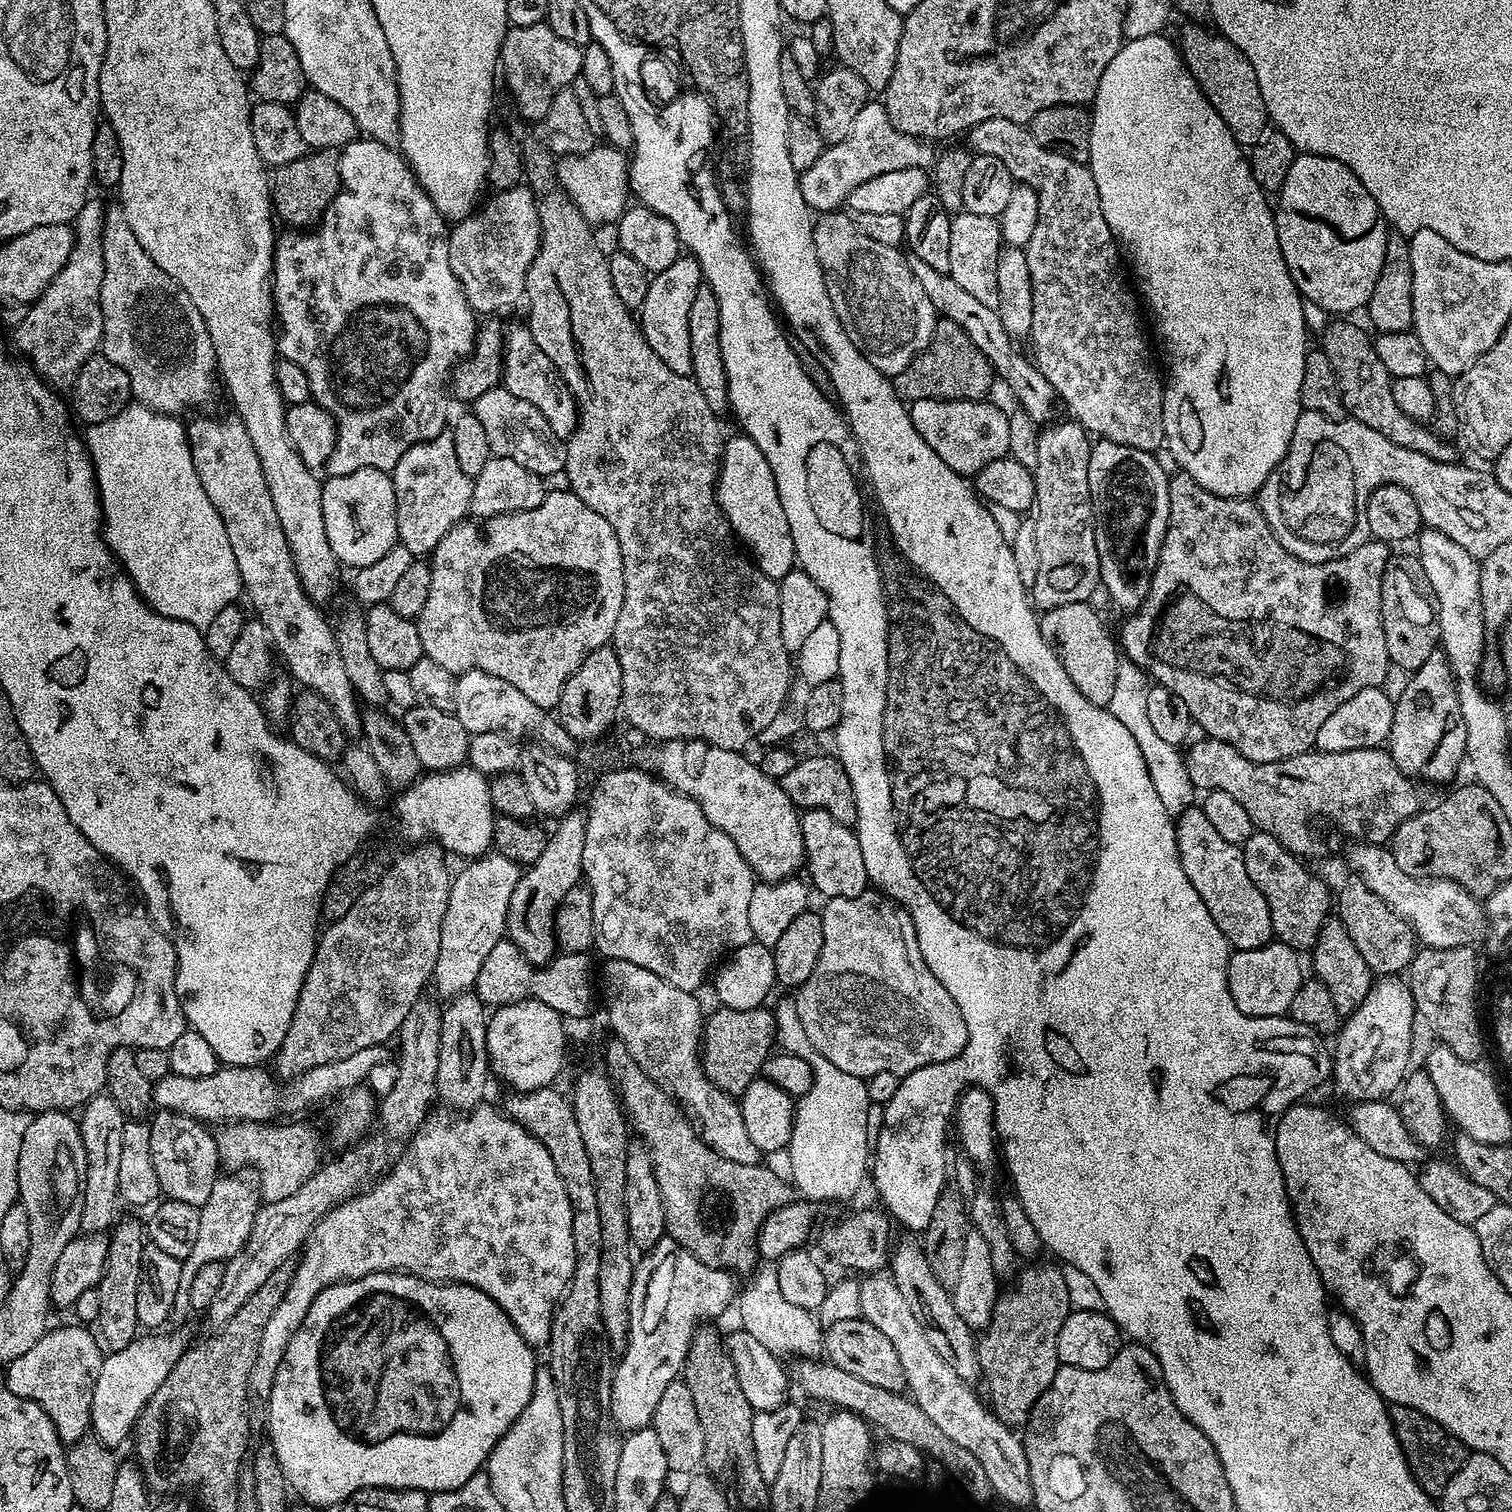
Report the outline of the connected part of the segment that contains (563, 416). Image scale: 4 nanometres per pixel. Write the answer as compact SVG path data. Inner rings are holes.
M523 331L516 332L506 344L504 353L504 370L502 373L502 386L510 390L518 398L526 398L530 406L541 412L542 418L550 422L550 430L562 441L568 441L574 434L578 419L576 399L568 385L564 383L564 377L557 372L554 362L542 354L542 350L531 339L526 338ZM521 332L521 333L520 333Z

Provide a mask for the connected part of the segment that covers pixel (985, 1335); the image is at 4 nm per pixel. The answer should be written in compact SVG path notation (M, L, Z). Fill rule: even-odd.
M1055 1263L1052 1264L1040 1264L1037 1268L1026 1269L1009 1292L1001 1291L997 1295L990 1322L979 1333L976 1341L982 1380L983 1383L988 1383L987 1403L996 1419L1009 1426L1023 1426L1028 1423L1028 1415L1034 1402L1048 1389L1050 1382L1054 1382L1054 1374L1061 1365L1056 1345L1058 1330L1062 1330L1062 1322L1066 1322L1072 1303L1070 1294L1066 1294L1063 1271Z

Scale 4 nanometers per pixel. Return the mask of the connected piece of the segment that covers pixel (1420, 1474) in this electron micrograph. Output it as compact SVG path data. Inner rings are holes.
M1393 1404L1390 1408L1392 1414L1392 1429L1400 1443L1402 1454L1415 1474L1417 1482L1424 1487L1434 1498L1443 1493L1444 1487L1462 1470L1464 1461L1468 1459L1470 1452L1463 1442L1454 1434L1450 1434L1434 1418L1426 1418L1418 1410L1410 1406Z

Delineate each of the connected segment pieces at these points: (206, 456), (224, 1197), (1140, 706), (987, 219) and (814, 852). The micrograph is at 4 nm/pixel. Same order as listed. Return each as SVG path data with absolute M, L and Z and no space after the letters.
M235 414L221 420L204 416L201 420L187 421L186 431L202 490L206 490L206 498L214 502L214 510L218 510L222 526L226 526L226 538L230 538L230 550L234 550L234 562L238 562L246 600L248 596L256 607L255 615L272 635L275 651L284 655L289 670L296 672L303 687L326 698L345 737L359 737L361 701L346 675L333 625L328 625L327 618L316 609L317 601L304 592L298 578L296 560L286 542L282 522L278 522L278 510L274 510L274 498L270 498L258 450L254 450L242 418Z
M224 1174L219 1177L210 1190L210 1198L206 1198L203 1208L200 1209L198 1222L198 1242L194 1242L194 1250L182 1262L182 1282L178 1282L178 1296L172 1307L171 1319L184 1320L190 1316L190 1285L194 1282L194 1274L198 1274L201 1266L206 1262L226 1262L250 1238L250 1230L254 1226L254 1218L258 1211L258 1192L244 1180L239 1180L239 1175Z
M1121 659L1118 666L1118 678L1114 681L1114 694L1108 703L1108 712L1130 730L1130 738L1138 742L1138 750L1146 762L1146 770L1150 774L1150 782L1154 782L1154 790L1158 790L1158 798L1162 798L1162 806L1174 818L1193 803L1194 789L1188 777L1188 765L1181 749L1177 745L1165 742L1150 726L1150 717L1146 714L1146 694L1150 687L1150 677L1143 668L1139 668L1131 660Z
M963 210L952 216L950 226L950 270L947 275L952 276L963 290L973 298L978 298L983 305L995 309L998 306L998 254L1002 247L1000 235L1000 221L995 216L986 214L970 214Z
M817 808L805 811L800 817L800 824L805 844L807 879L815 891L817 888L824 898L854 898L869 891L870 881L866 874L866 862L862 858L862 846L849 825L838 822Z

